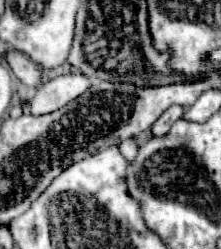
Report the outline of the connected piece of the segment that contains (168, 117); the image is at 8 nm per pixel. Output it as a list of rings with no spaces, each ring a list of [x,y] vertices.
[[[180,104],[170,106],[170,108],[156,120],[156,124],[152,126],[152,132],[154,132],[156,136],[164,136],[164,134],[168,134],[170,126],[172,126],[178,118],[182,118],[182,114],[184,114],[184,106],[180,106]]]

